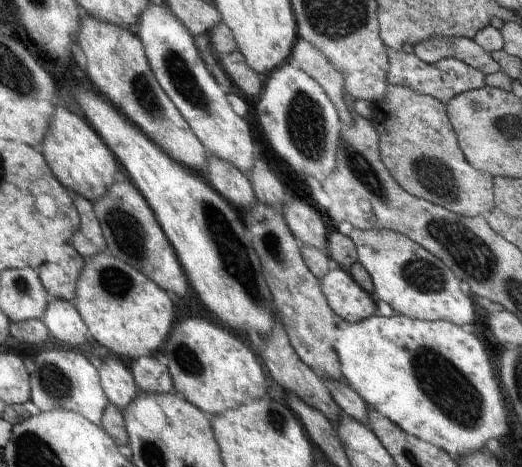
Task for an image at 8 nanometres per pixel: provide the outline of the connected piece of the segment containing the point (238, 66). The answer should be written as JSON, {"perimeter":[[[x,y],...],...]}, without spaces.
{"perimeter":[[[233,51],[229,55],[220,54],[218,56],[225,73],[247,97],[261,97],[264,86],[262,79],[247,65],[241,52]]]}

